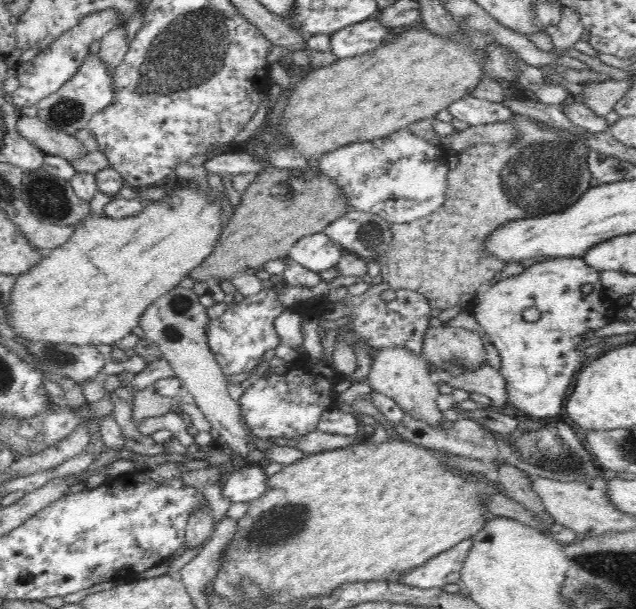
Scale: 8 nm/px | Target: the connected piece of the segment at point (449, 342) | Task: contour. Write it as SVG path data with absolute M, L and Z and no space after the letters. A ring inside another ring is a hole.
M437 322L432 323L425 333L422 352L435 367L449 369L449 371L454 371L457 367L463 369L479 368L483 363L487 363L487 353L485 353L485 347L483 347L479 333Z

